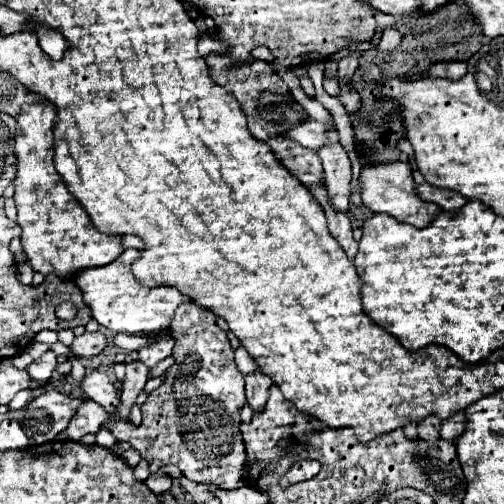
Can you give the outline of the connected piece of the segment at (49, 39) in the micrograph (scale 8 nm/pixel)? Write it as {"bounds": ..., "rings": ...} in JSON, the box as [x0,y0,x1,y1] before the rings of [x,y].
{"bounds":[36,26,68,60],"rings":[[[44,26],[44,28],[36,28],[36,32],[38,32],[38,36],[40,36],[38,40],[40,40],[42,50],[44,50],[50,58],[60,60],[62,54],[64,54],[64,50],[68,48],[68,42],[66,42],[58,32],[54,32],[54,30],[48,28],[48,26]]]}

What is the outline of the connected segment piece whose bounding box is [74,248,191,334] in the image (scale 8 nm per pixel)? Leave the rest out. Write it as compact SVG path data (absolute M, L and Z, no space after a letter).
M126 248L124 254L108 266L86 268L76 276L76 284L84 292L84 302L92 308L92 316L98 324L112 332L126 334L160 334L170 330L176 308L191 301L172 286L148 288L140 284L132 274L132 262L136 260L136 248Z

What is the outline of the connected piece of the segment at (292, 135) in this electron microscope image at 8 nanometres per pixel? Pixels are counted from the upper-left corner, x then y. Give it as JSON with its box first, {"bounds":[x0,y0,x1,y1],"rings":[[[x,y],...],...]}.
{"bounds":[284,120,328,150],"rings":[[[308,120],[308,122],[302,122],[302,124],[294,126],[294,128],[288,128],[284,136],[294,140],[294,142],[300,142],[306,148],[318,150],[320,146],[326,144],[326,130],[328,130],[326,124]]]}

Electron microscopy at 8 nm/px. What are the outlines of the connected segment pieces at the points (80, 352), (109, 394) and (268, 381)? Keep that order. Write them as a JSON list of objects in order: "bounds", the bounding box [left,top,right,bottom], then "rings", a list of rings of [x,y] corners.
[{"bounds":[70,332,106,356],"rings":[[[84,332],[74,338],[70,350],[74,356],[96,356],[106,348],[106,336],[102,332]]]},{"bounds":[82,372,120,422],"rings":[[[92,372],[90,376],[86,376],[86,378],[82,380],[82,390],[84,390],[86,398],[98,402],[106,412],[112,414],[106,422],[118,420],[116,410],[118,410],[118,406],[120,406],[120,396],[118,396],[118,390],[114,388],[114,384],[108,380],[106,374]]]},{"bounds":[246,368,272,412],"rings":[[[260,368],[252,374],[246,374],[246,398],[254,412],[260,412],[268,400],[268,388],[272,386],[272,378],[266,376]]]}]

